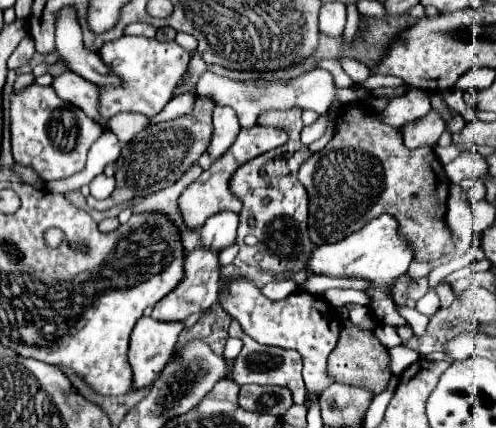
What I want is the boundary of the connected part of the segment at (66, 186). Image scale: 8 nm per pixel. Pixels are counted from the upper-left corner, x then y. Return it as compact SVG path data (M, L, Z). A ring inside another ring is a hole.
M105 129L103 135L101 135L101 137L91 145L91 149L89 149L87 167L85 167L81 173L73 175L73 177L69 177L69 179L65 179L65 181L47 183L47 189L57 191L57 193L67 193L67 191L77 189L77 187L81 187L81 185L87 185L95 175L103 173L105 165L113 163L113 161L119 157L119 153L121 153L119 139L117 139L109 129Z

